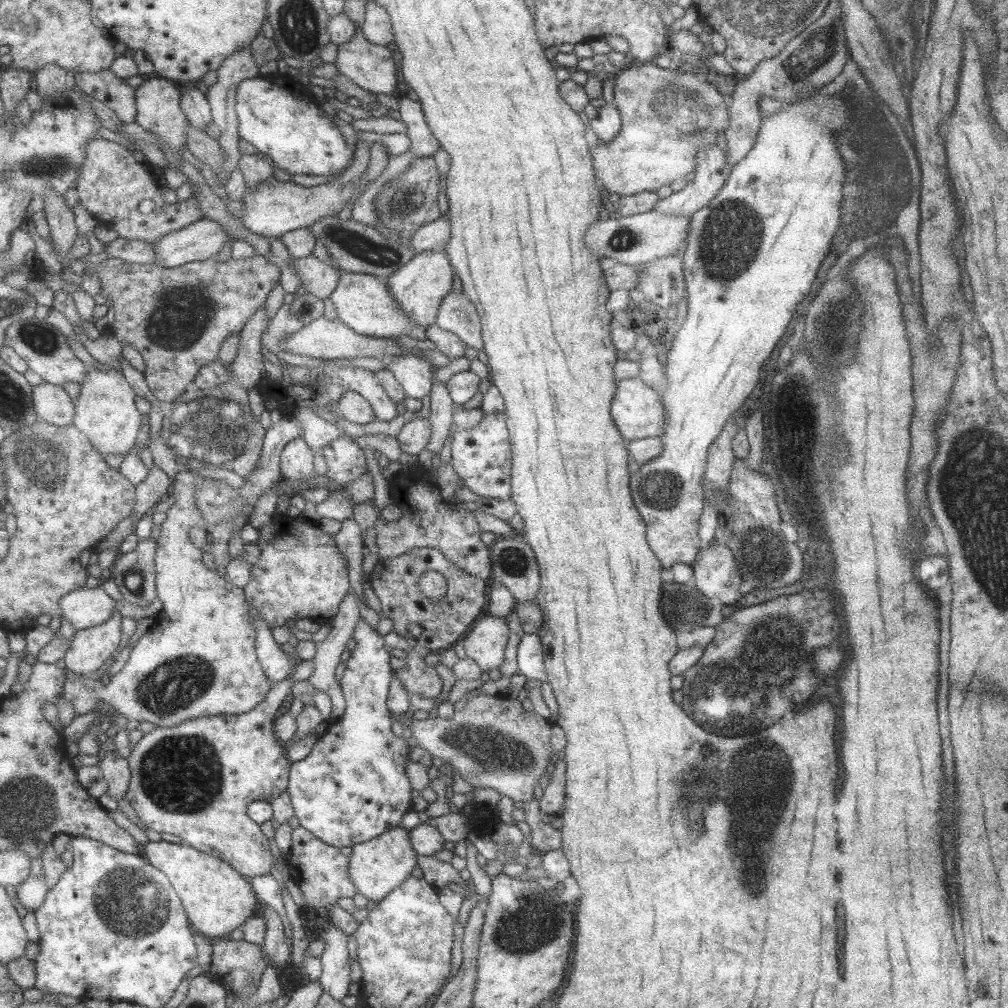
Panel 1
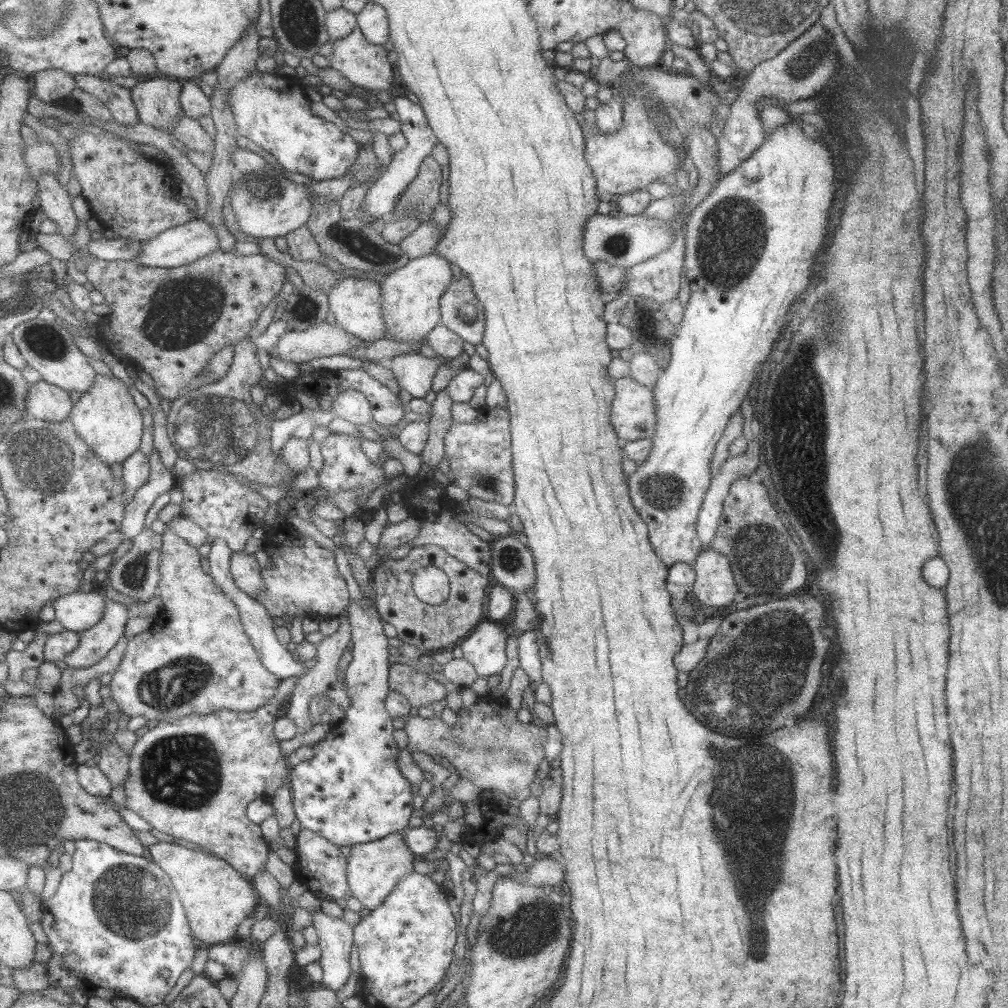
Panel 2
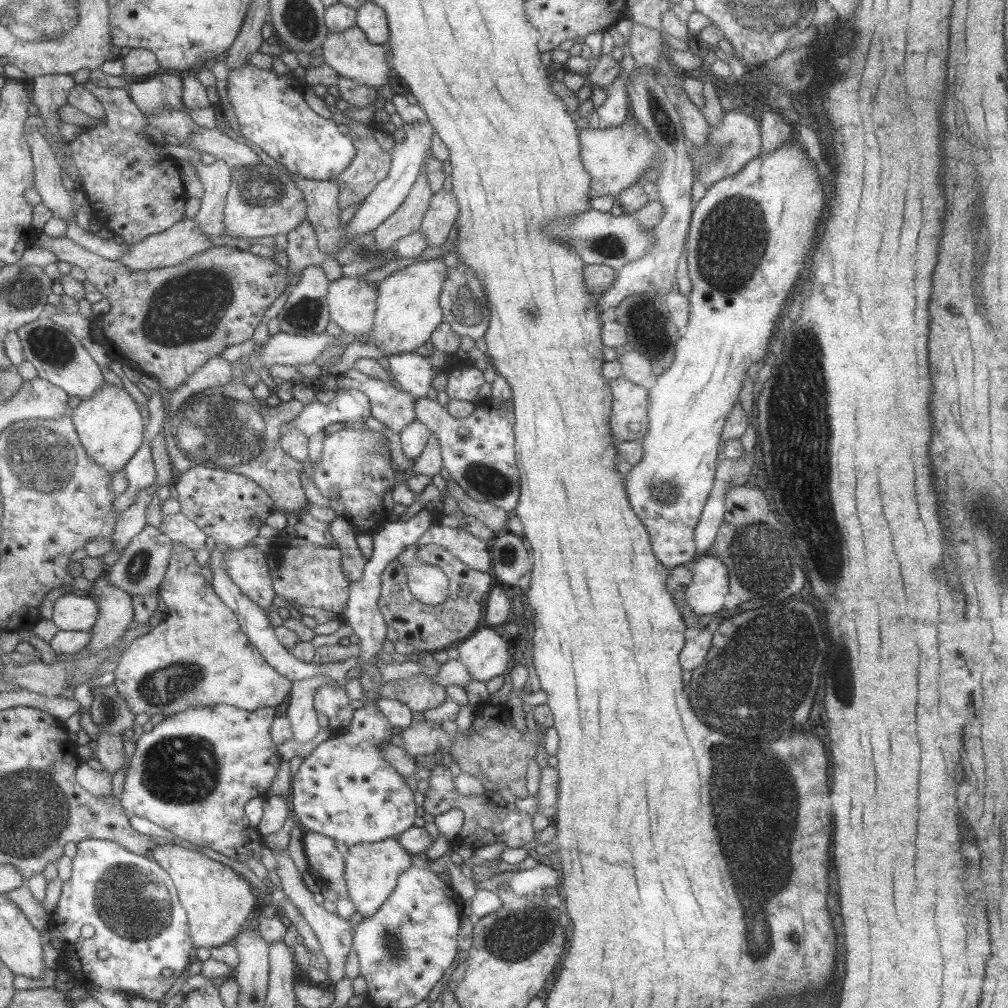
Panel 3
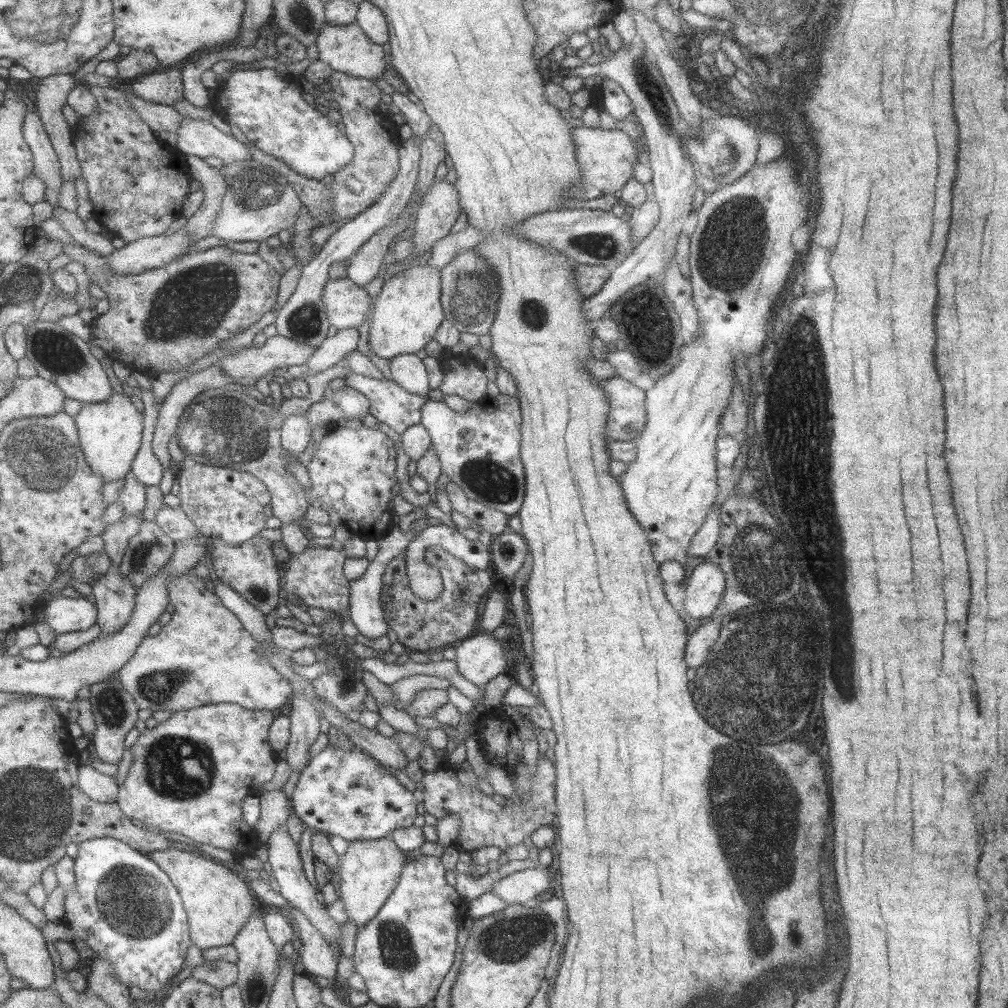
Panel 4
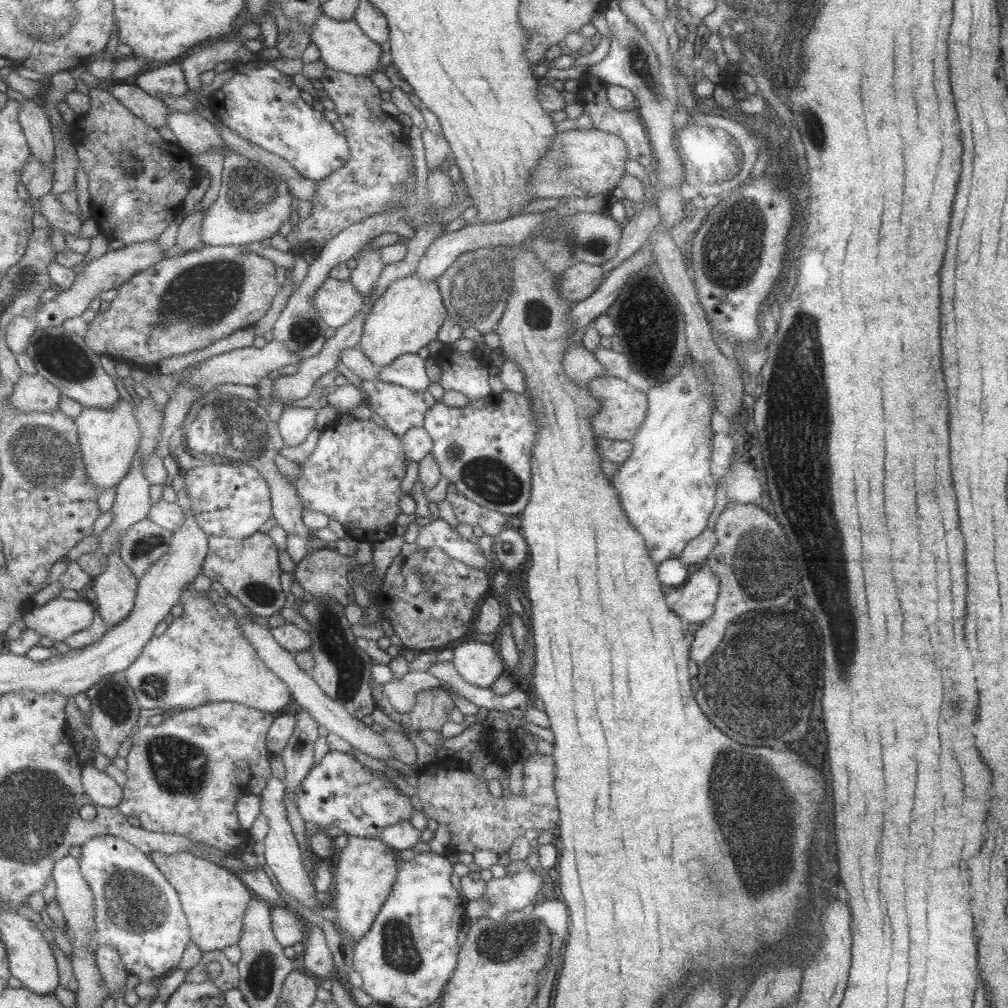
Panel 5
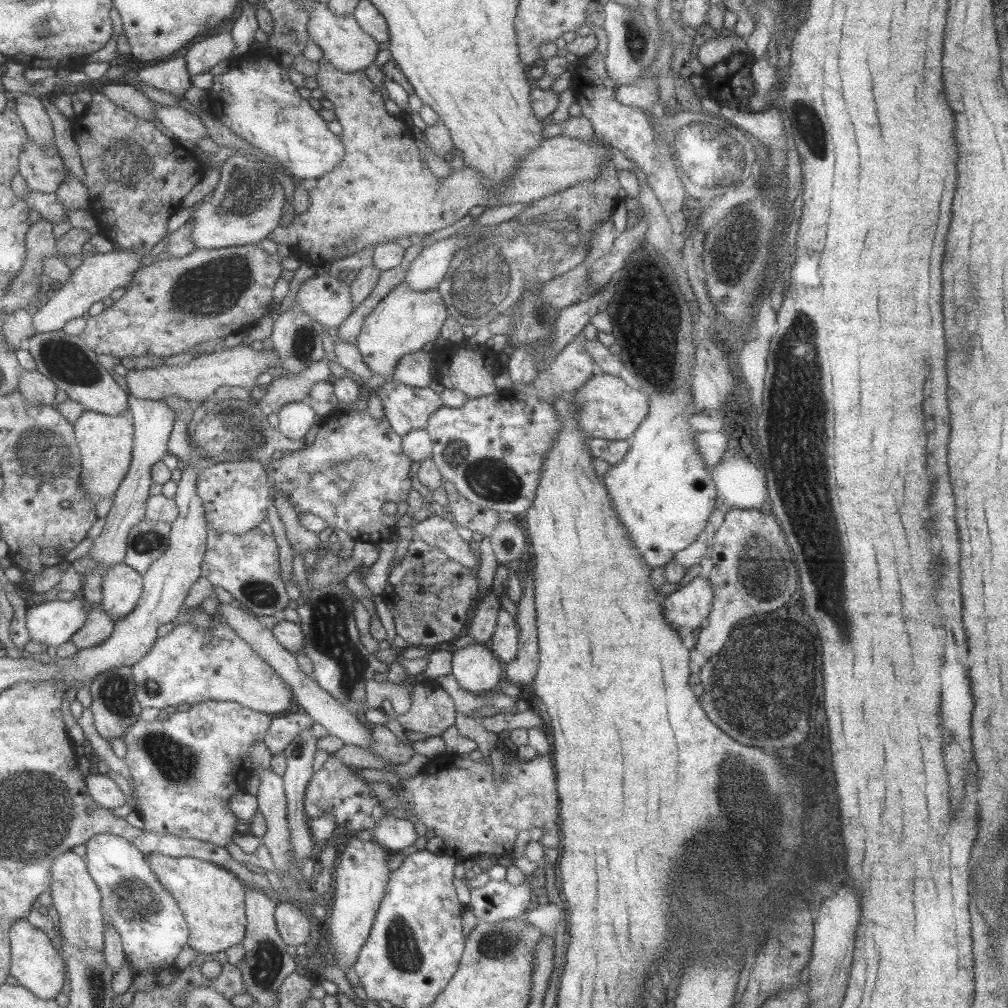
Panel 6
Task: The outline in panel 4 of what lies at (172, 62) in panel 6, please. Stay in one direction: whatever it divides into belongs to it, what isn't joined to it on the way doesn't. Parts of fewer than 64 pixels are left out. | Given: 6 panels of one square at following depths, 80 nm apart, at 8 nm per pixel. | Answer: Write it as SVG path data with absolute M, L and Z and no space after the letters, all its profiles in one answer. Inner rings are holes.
M179 66L169 67L163 72L144 75L138 78L138 81L135 81L131 88L137 96L155 104L173 106L177 100L186 98L184 95L184 76Z

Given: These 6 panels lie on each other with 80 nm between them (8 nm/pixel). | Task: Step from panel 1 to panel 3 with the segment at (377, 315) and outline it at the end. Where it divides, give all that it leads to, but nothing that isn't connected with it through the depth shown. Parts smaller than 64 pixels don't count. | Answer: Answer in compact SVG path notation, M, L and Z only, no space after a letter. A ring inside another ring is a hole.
M341 277L337 280L327 282L328 291L326 292L328 315L343 333L347 335L361 336L367 334L371 338L373 330L374 312L376 309L376 298L378 292L376 287L367 283L362 278Z

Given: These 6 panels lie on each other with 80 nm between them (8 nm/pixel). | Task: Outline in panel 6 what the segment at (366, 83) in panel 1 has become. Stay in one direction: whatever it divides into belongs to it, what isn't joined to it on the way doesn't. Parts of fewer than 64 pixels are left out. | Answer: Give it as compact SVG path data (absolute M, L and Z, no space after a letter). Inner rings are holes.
M325 2L315 3L314 9L308 15L306 29L308 38L323 51L323 57L341 72L364 71L373 64L379 51L378 43L360 29L352 14L337 16L327 8Z

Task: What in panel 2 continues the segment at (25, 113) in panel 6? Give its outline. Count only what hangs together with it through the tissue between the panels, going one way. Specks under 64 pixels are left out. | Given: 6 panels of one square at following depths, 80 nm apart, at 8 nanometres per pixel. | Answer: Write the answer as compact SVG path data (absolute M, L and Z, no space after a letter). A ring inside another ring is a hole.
M46 172L38 181L41 210L58 225L58 233L71 238L77 232L79 218L73 210L73 198L66 187L61 186L52 172Z

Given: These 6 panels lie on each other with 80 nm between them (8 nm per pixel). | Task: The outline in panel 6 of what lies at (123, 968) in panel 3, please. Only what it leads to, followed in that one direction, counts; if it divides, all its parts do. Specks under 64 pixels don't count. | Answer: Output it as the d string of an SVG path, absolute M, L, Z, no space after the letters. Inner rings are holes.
M111 833L95 835L86 842L86 848L85 859L89 873L99 885L99 891L103 893L105 923L110 923L119 933L126 954L125 959L131 962L132 968L139 973L175 968L177 957L189 943L190 928L177 900L153 872L149 856L141 852L130 840Z

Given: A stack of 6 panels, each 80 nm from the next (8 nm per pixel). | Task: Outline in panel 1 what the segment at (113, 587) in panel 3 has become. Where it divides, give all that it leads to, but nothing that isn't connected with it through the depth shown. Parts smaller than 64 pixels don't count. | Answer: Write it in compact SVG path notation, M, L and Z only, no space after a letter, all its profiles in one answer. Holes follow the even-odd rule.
M116 610L105 624L76 631L66 654L66 670L92 677L119 648L123 640L123 619Z

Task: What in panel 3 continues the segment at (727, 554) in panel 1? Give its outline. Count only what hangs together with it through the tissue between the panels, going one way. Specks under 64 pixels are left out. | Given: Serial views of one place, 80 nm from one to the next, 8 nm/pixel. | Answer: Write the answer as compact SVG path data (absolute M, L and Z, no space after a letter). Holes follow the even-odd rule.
M701 554L692 561L692 581L686 586L684 597L697 616L708 614L717 618L726 606L726 595L729 594L729 589L726 566L717 557Z

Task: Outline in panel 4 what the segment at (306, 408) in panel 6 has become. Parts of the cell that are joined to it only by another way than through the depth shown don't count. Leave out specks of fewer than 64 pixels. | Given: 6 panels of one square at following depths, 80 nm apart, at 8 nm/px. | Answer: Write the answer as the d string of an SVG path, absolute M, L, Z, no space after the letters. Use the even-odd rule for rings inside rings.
M305 414L287 415L280 426L280 446L282 451L299 454L307 448L311 439L311 427L305 419Z

